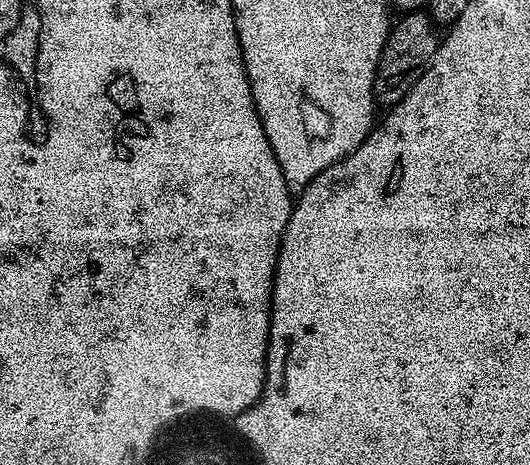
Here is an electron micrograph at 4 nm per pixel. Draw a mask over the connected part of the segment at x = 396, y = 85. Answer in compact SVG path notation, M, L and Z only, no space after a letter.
M427 11L405 12L399 19L400 21L397 24L395 21L394 27L388 33L388 40L384 43L384 49L380 55L378 70L374 78L374 94L376 95L377 105L380 106L391 106L398 103L412 89L414 82L418 82L418 78L422 78L422 74L428 68L429 64L432 63L432 59L436 53L436 47L439 46L441 41L441 37L439 35L436 36L438 25L428 15Z

